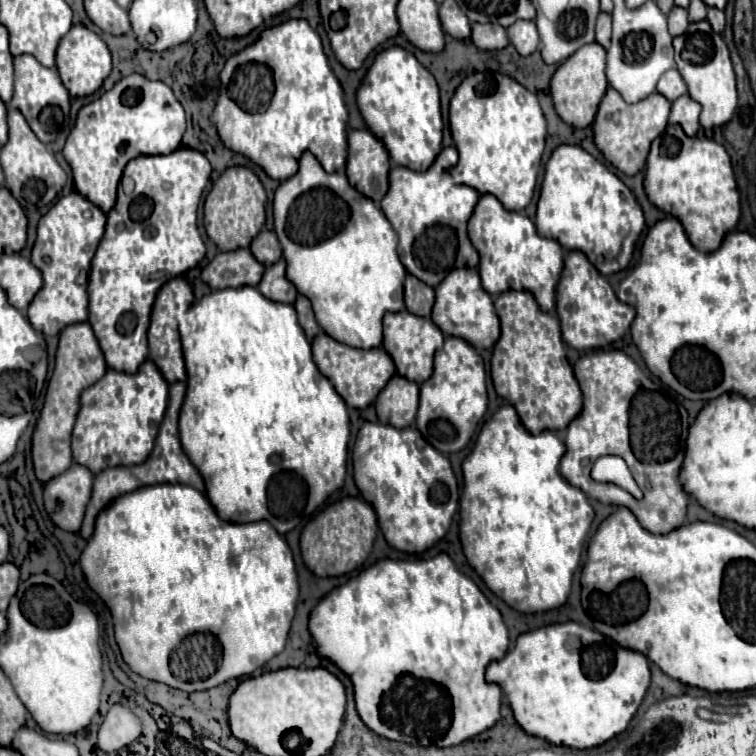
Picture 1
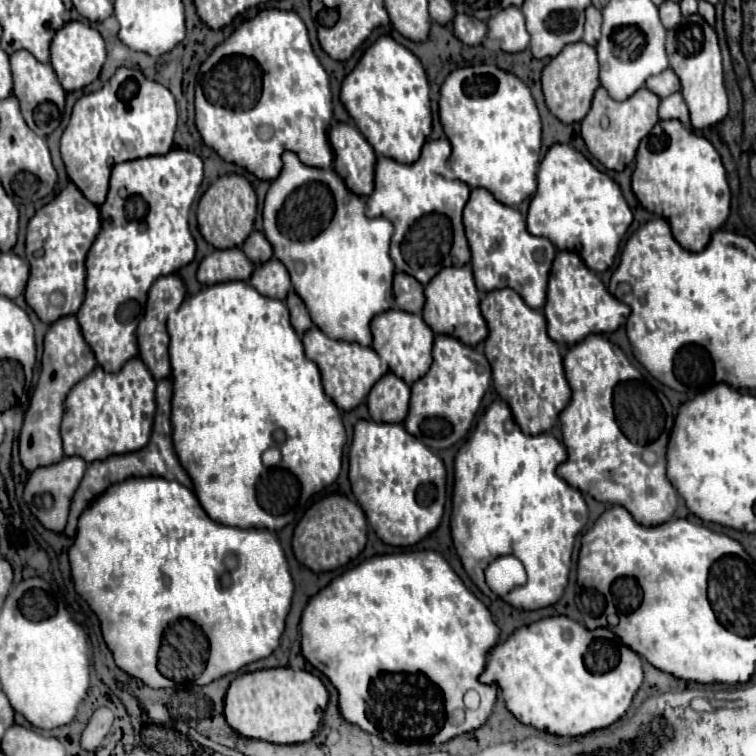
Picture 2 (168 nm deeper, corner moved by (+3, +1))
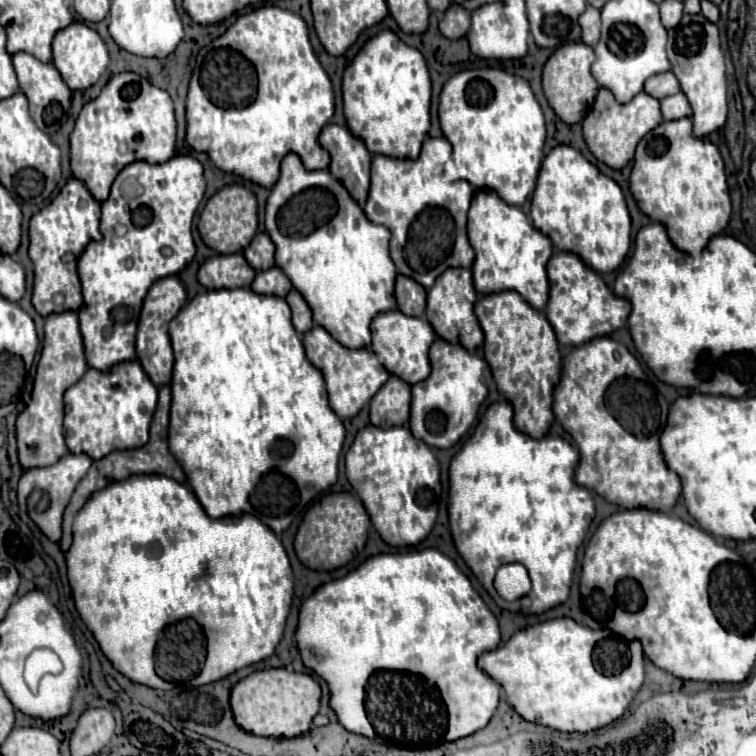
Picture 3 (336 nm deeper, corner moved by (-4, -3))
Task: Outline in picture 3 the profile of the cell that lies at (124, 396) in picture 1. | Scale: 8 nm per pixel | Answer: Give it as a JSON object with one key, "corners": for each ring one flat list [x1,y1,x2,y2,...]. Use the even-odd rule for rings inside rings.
{"corners":[[125,361,109,373,89,369,65,393,65,423,63,433,71,453,85,453,91,459,101,459,115,449,137,449,149,439,149,425,157,405,157,387,149,383,141,363]]}

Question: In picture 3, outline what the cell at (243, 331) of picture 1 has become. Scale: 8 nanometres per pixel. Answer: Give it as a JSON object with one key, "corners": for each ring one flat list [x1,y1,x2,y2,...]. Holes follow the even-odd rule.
{"corners":[[219,289,219,291,207,291,203,295,197,295,191,299,171,321,169,325,169,335,173,343,173,355,175,355,175,365,173,365,173,381,171,381,171,391,173,391,173,403,171,403,171,423,169,423,169,449,183,467,189,485,193,487,193,493,197,495,201,507,211,519,221,519,221,517,231,517,231,515,257,515,261,523,267,527,273,527,277,535,281,535,289,525,295,521,299,513,303,513,309,503,319,495,321,491,329,489,337,481,337,463,339,463,339,453,345,441,345,427,341,419,335,415,335,411,329,407,327,401,327,391,325,391,325,381,321,371,309,363,303,343,291,323,291,311,285,299,275,297,275,295,257,295,251,289],[277,439,289,439,297,447,291,457,275,459,273,457,273,443]]}

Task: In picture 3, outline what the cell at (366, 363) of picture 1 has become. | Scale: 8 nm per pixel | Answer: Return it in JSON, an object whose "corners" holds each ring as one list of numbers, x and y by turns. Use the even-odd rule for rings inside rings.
{"corners":[[315,325,303,335,303,345,309,361,323,373,329,405,339,417,355,417,365,403,379,391,379,387,389,379,389,371,379,363,377,355,371,349,347,349,339,345,323,327]]}

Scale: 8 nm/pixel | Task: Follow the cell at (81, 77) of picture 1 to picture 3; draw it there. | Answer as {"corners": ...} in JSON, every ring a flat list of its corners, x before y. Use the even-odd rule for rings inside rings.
{"corners":[[71,23,53,39,53,63,71,91,85,91,105,73,109,65,109,53,97,31,89,29,85,23]]}

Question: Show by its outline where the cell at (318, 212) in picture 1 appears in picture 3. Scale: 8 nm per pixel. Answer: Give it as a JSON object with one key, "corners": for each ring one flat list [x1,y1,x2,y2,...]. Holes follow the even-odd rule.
{"corners":[[289,153,281,161,281,177,275,183,265,211,265,227,275,243,275,261,281,265,285,275,291,279,293,287,301,291,303,299,313,311,313,321,325,327,333,339,343,347,359,349,371,345,369,323,377,313,391,311,397,307,393,287,395,287,395,265,389,255,391,231,383,225,371,223,363,209,353,201,349,191,329,173,329,169,307,171,299,155]]}

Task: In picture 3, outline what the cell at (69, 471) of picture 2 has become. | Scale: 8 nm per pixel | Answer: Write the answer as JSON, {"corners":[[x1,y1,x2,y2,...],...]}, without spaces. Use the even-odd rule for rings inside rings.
{"corners":[[81,453,81,455,65,455,63,459,59,459,55,465,49,467,35,467,35,469,27,469,19,481,17,487,17,495,21,505,27,509,29,517,37,523,37,527,51,539,51,541,59,541,61,539,61,521,63,521,63,511,77,487,77,483,87,475,89,467,91,467,93,459,89,459,89,455]]}

